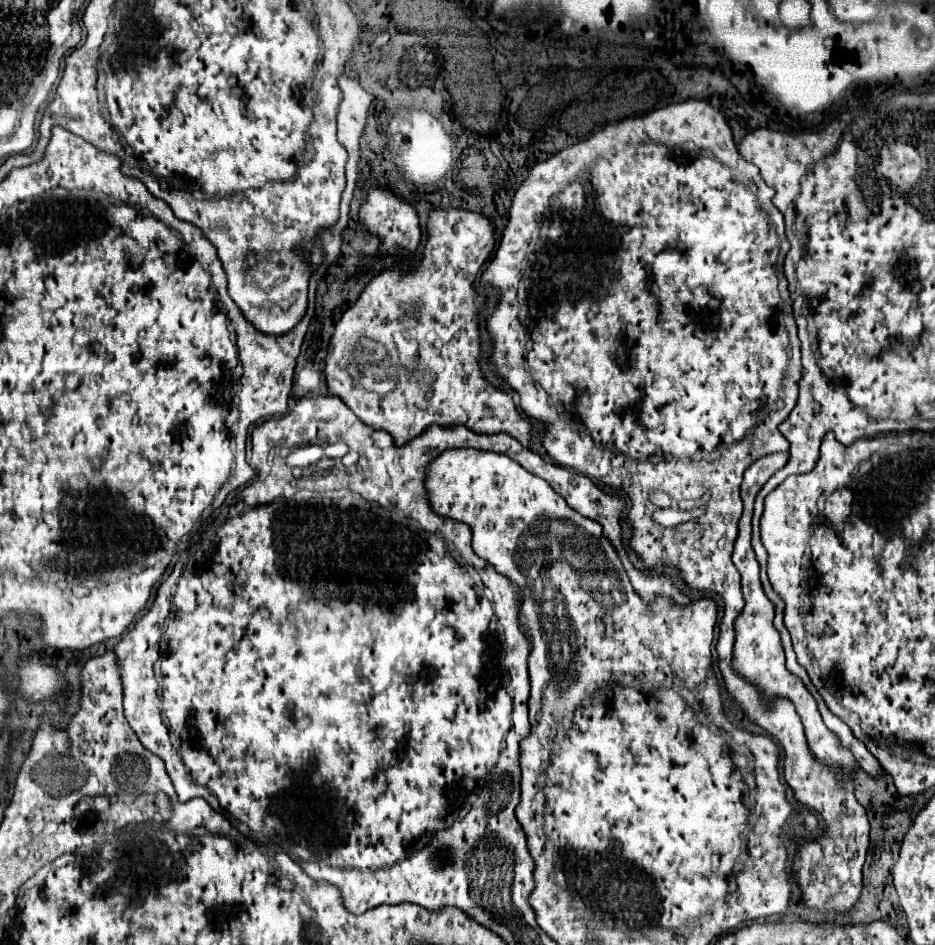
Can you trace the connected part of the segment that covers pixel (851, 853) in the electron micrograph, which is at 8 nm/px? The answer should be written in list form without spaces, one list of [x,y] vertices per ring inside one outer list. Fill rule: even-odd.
[[[688,99],[688,101],[682,101],[682,103],[670,103],[662,108],[656,109],[656,111],[652,111],[652,113],[646,113],[646,115],[640,116],[630,116],[624,118],[617,123],[609,123],[599,131],[594,132],[592,137],[588,137],[586,141],[582,141],[582,143],[576,143],[576,145],[572,145],[572,147],[566,147],[566,149],[562,149],[560,153],[556,153],[556,155],[552,155],[550,159],[546,159],[546,161],[540,161],[540,163],[536,163],[532,169],[530,169],[530,173],[528,173],[528,177],[522,181],[522,185],[518,187],[518,191],[516,191],[516,195],[514,195],[514,199],[512,199],[512,207],[508,209],[508,225],[504,227],[504,231],[502,231],[502,239],[500,239],[500,245],[498,245],[498,251],[496,251],[496,255],[494,255],[494,259],[488,263],[488,267],[484,269],[484,273],[482,273],[482,277],[480,277],[480,281],[482,281],[482,285],[490,285],[490,287],[496,287],[498,291],[500,291],[500,301],[498,301],[498,305],[496,305],[496,309],[492,311],[492,315],[486,319],[486,329],[488,329],[488,333],[492,335],[492,355],[490,355],[490,363],[496,367],[496,373],[498,373],[498,377],[504,381],[504,383],[508,383],[518,395],[520,395],[520,409],[528,415],[528,417],[532,417],[535,421],[538,421],[543,424],[544,427],[541,428],[540,433],[542,435],[542,445],[544,445],[544,449],[548,451],[548,455],[556,461],[556,463],[560,463],[560,465],[564,465],[564,467],[570,467],[570,469],[576,469],[576,471],[580,471],[580,473],[584,473],[584,475],[588,475],[588,477],[592,477],[592,479],[598,479],[600,483],[604,483],[604,485],[608,485],[608,487],[612,487],[612,489],[616,489],[616,491],[620,491],[620,493],[624,493],[628,499],[630,499],[630,525],[632,525],[632,539],[630,539],[630,549],[642,559],[642,563],[644,563],[644,569],[646,571],[654,571],[654,569],[658,569],[658,567],[664,567],[664,565],[668,565],[668,567],[672,567],[672,569],[676,569],[678,573],[680,573],[680,577],[684,579],[684,583],[690,587],[690,589],[694,589],[694,591],[700,591],[700,593],[714,593],[714,595],[720,595],[722,599],[724,599],[724,617],[722,617],[722,621],[720,621],[720,637],[718,637],[718,643],[716,643],[716,651],[718,651],[718,669],[720,669],[720,673],[722,673],[722,679],[724,679],[724,687],[726,687],[726,691],[732,695],[732,703],[734,703],[734,707],[736,709],[740,709],[742,713],[744,713],[744,717],[748,717],[752,723],[756,723],[758,727],[762,727],[768,735],[772,735],[776,741],[778,741],[778,745],[782,747],[782,751],[784,751],[784,779],[786,779],[786,783],[790,785],[790,789],[792,789],[792,793],[794,793],[794,797],[796,797],[796,801],[800,801],[802,805],[806,805],[808,809],[812,809],[812,811],[816,811],[816,813],[820,813],[820,817],[822,817],[822,821],[824,821],[824,833],[820,835],[820,837],[816,837],[816,839],[802,839],[802,847],[804,849],[798,849],[796,851],[796,855],[794,855],[794,863],[792,863],[792,875],[794,875],[794,881],[798,883],[798,887],[800,887],[800,901],[806,905],[806,907],[812,907],[812,909],[818,909],[818,911],[836,911],[836,913],[846,913],[846,911],[850,911],[852,907],[854,907],[854,903],[858,901],[858,897],[860,897],[860,891],[862,891],[862,865],[864,865],[864,859],[866,859],[866,851],[868,851],[868,845],[870,845],[870,837],[868,837],[868,833],[870,833],[870,825],[868,825],[868,817],[866,817],[866,809],[856,801],[856,797],[854,797],[854,787],[852,785],[846,785],[846,781],[844,783],[836,783],[836,773],[832,771],[832,767],[828,767],[828,765],[822,765],[822,763],[818,763],[812,755],[810,755],[810,749],[808,749],[808,745],[806,745],[806,737],[804,737],[804,727],[802,727],[802,723],[800,723],[800,717],[798,717],[798,713],[794,711],[794,707],[792,707],[792,703],[788,703],[786,699],[780,699],[772,709],[762,709],[762,701],[760,701],[760,695],[758,695],[758,689],[754,689],[750,683],[746,683],[744,679],[740,679],[734,671],[732,671],[732,667],[730,667],[730,661],[732,661],[732,645],[734,645],[734,619],[740,615],[740,611],[742,611],[742,607],[744,607],[744,599],[742,599],[742,591],[740,591],[740,573],[734,569],[734,563],[732,563],[732,551],[734,551],[734,541],[736,541],[736,535],[738,535],[738,519],[740,519],[740,515],[742,515],[742,499],[740,499],[740,483],[742,483],[742,473],[756,461],[756,459],[760,459],[760,457],[764,457],[764,455],[768,455],[768,453],[778,453],[778,451],[788,451],[788,441],[778,433],[778,425],[780,425],[780,421],[791,413],[792,407],[795,407],[798,399],[798,382],[802,377],[802,362],[801,362],[801,343],[798,338],[798,330],[797,325],[780,325],[778,323],[778,313],[782,311],[782,317],[784,317],[784,321],[788,321],[788,317],[792,317],[792,299],[790,299],[790,293],[788,293],[788,283],[786,283],[786,279],[784,279],[784,272],[783,272],[783,263],[784,257],[786,257],[786,253],[788,253],[788,249],[790,249],[790,243],[787,240],[785,235],[785,222],[784,227],[774,227],[774,223],[772,223],[772,219],[762,211],[762,209],[772,209],[774,205],[772,205],[772,198],[775,195],[775,190],[772,187],[768,186],[765,182],[762,184],[762,176],[760,174],[760,170],[754,164],[747,162],[746,160],[742,160],[742,157],[738,155],[738,151],[734,149],[734,135],[732,135],[732,129],[730,129],[730,125],[728,125],[728,121],[726,121],[726,117],[720,113],[720,111],[716,111],[710,103],[706,103],[706,101],[696,101],[696,99]],[[716,157],[720,159],[720,161],[724,161],[724,163],[728,163],[728,165],[736,165],[736,169],[728,169],[728,165],[720,165],[720,161],[716,161]],[[604,231],[608,231],[610,233],[610,237],[608,237],[608,241],[604,241]],[[528,260],[528,265],[526,265],[526,271],[528,271],[528,279],[530,279],[530,287],[528,287],[528,319],[526,321],[518,321],[518,311],[520,311],[520,305],[518,305],[518,299],[516,299],[516,289],[518,289],[518,281],[522,278],[522,270],[524,269],[524,263]],[[536,381],[540,381],[540,385],[544,385],[544,389],[548,389],[548,393],[552,393],[552,401],[556,403],[557,409],[567,411],[576,409],[576,413],[580,413],[580,417],[574,417],[574,419],[570,419],[570,415],[568,413],[560,413],[560,417],[552,417],[552,424],[550,424],[550,415],[556,415],[556,409],[552,407],[552,401],[550,401],[550,397],[548,397],[548,393],[536,383]],[[698,453],[702,453],[702,455],[706,455],[706,453],[710,453],[712,457],[714,457],[714,463],[716,465],[720,465],[720,471],[714,471],[714,475],[712,475],[712,497],[710,497],[710,501],[706,503],[706,513],[700,517],[700,519],[696,519],[696,521],[690,521],[690,523],[682,523],[682,525],[676,525],[676,527],[662,527],[662,525],[656,525],[654,521],[652,521],[652,513],[654,513],[654,505],[648,501],[648,493],[650,491],[658,491],[660,489],[660,483],[666,479],[666,463],[668,461],[672,461],[672,459],[688,459],[688,457],[694,457],[694,455],[698,455]],[[586,455],[592,455],[594,457],[594,461],[586,461]]]

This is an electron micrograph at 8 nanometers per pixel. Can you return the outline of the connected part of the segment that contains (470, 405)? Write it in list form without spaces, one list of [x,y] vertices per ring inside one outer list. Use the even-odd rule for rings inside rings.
[[[436,209],[430,211],[428,217],[428,241],[424,249],[424,259],[416,269],[406,269],[408,273],[400,273],[400,267],[382,271],[376,275],[364,289],[364,293],[358,297],[358,301],[342,315],[342,319],[336,325],[336,331],[330,341],[328,357],[326,357],[326,379],[328,379],[328,391],[332,395],[338,395],[352,411],[354,415],[374,427],[388,431],[398,445],[418,437],[428,425],[454,425],[462,423],[470,427],[476,433],[508,433],[516,439],[526,439],[526,447],[530,441],[530,419],[522,417],[518,409],[512,403],[512,397],[496,387],[492,387],[482,375],[478,365],[480,355],[480,331],[478,331],[478,311],[484,305],[484,297],[480,297],[474,291],[474,279],[480,277],[480,269],[484,267],[486,259],[490,257],[494,249],[494,227],[492,221],[486,215],[464,211],[464,209]],[[394,335],[402,335],[404,339],[412,339],[418,343],[418,357],[404,359],[394,357]],[[366,339],[378,345],[386,347],[386,359],[368,359],[364,357]],[[350,371],[358,371],[362,377],[362,371],[370,371],[374,381],[382,379],[396,379],[396,389],[390,393],[374,393],[366,391],[358,377],[354,377]]]

